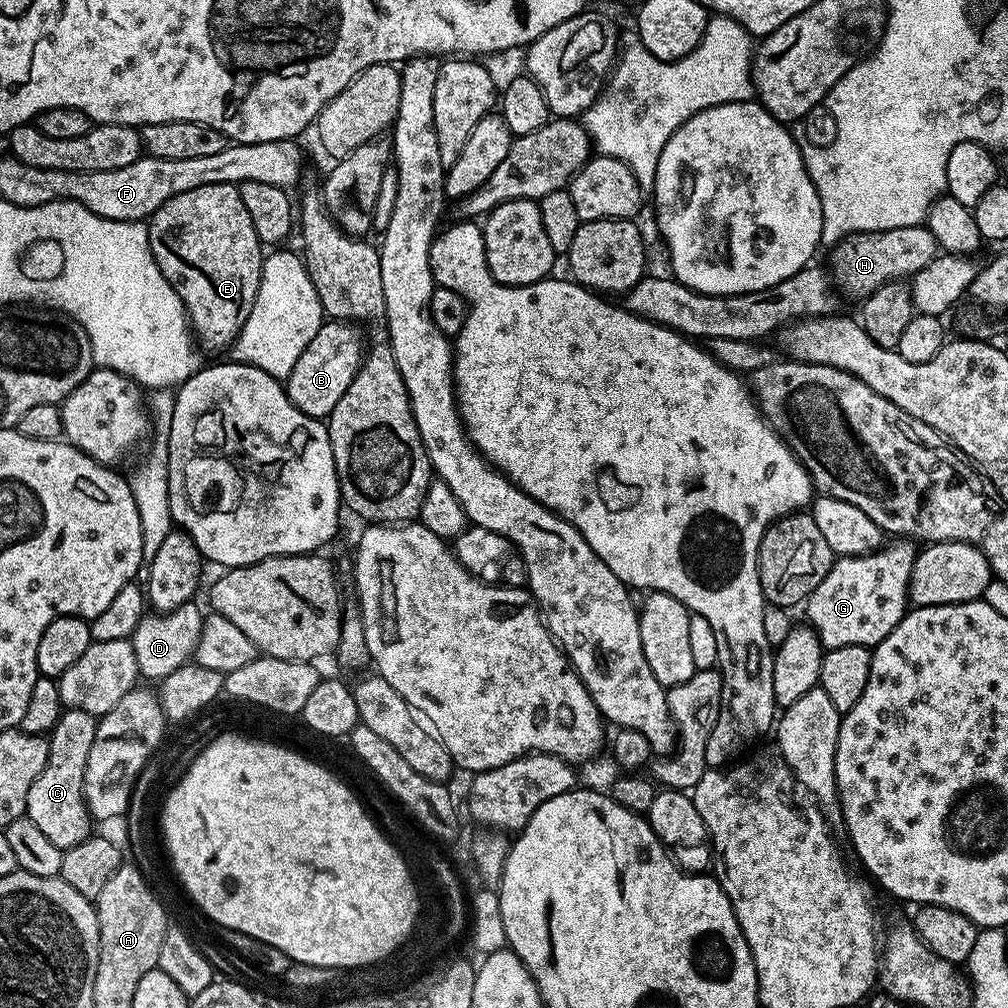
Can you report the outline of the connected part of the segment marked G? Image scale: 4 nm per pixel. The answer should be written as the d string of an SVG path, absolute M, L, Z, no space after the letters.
M896 538L891 542L865 556L841 556L833 559L826 578L818 582L818 590L809 594L806 601L807 623L818 634L825 649L838 646L866 646L873 649L882 642L882 638L886 638L886 634L890 634L890 630L894 630L894 626L898 626L898 622L902 622L905 612L909 611L908 587L918 548L908 538Z

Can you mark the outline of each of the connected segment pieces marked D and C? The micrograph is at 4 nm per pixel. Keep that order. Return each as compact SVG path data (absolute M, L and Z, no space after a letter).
M196 602L178 606L172 612L144 615L130 637L134 650L134 662L138 662L140 676L143 679L159 682L174 674L174 670L178 670L183 664L189 663L198 646L204 618L205 613L200 612Z
M65 708L47 737L46 766L42 774L34 778L30 794L26 794L28 820L34 822L34 826L38 826L38 830L42 830L42 834L46 834L46 838L59 848L78 846L78 842L87 840L94 832L94 821L88 815L88 803L84 800L84 775L97 723L97 717L86 710Z

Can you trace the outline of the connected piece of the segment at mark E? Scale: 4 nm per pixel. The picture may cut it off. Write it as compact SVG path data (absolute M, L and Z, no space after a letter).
M211 184L198 186L198 190L186 190L186 194L167 200L147 221L147 226L154 262L184 303L195 343L205 353L231 349L242 326L246 326L246 318L250 318L260 285L260 271L264 269L262 245L250 222L250 214L246 214L246 206L242 206L239 187Z

